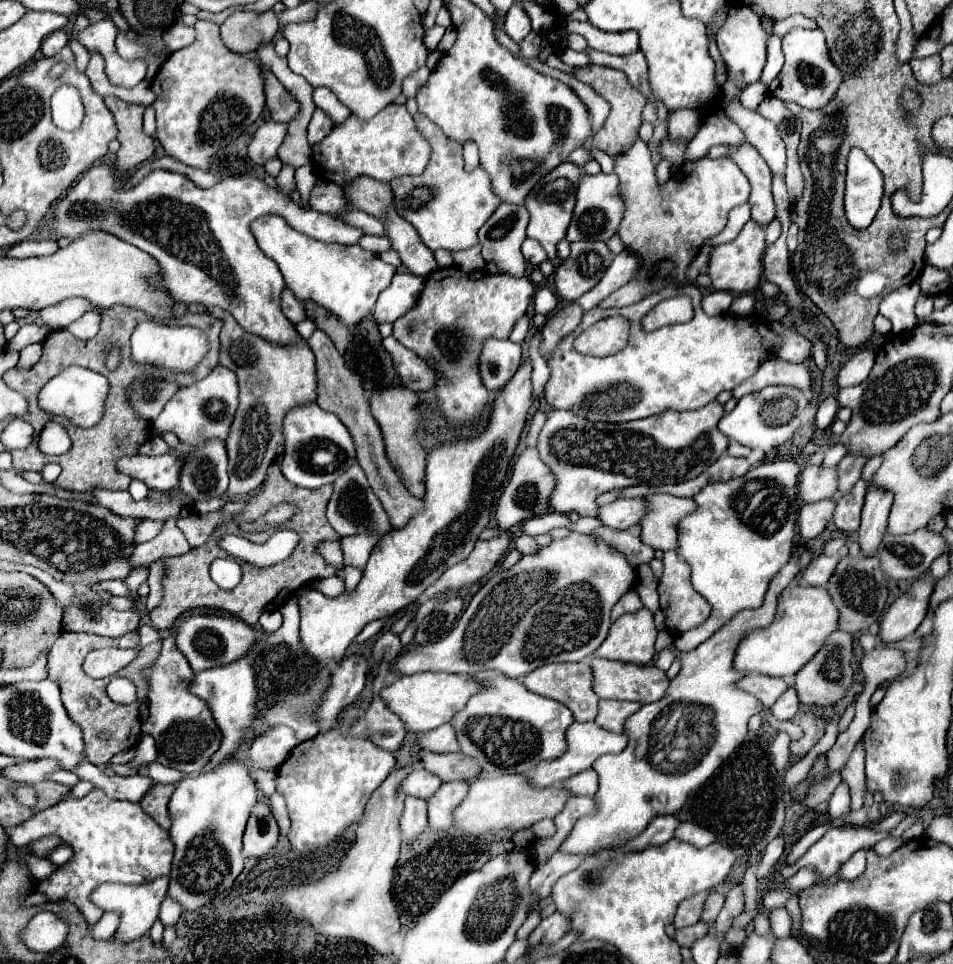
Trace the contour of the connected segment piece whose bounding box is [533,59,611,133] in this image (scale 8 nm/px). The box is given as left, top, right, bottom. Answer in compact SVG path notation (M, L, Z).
M537 59L533 61L533 67L535 67L537 71L541 71L541 73L545 73L545 75L551 75L553 79L559 79L559 81L567 83L567 85L575 91L575 95L583 101L583 105L585 105L587 111L589 111L591 125L593 125L593 133L597 133L597 131L603 127L605 119L609 117L611 105L609 105L599 93L595 93L589 85L577 81L573 75L567 75L567 73L563 73L563 71L559 71L559 69L551 69L551 67L547 67L545 63L541 63L541 61L537 61Z

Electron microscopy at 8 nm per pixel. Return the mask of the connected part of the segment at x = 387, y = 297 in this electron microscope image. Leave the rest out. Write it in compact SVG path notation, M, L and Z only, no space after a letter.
M399 273L391 279L391 285L381 291L375 309L373 319L377 323L393 323L403 315L403 311L409 311L413 303L417 301L417 295L421 295L425 279L411 275L411 273Z

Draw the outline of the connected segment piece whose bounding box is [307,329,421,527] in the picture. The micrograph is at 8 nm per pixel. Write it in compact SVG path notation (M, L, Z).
M319 329L313 331L313 335L307 339L307 345L315 353L315 363L317 363L317 405L321 405L321 409L325 409L329 413L335 413L341 419L341 423L349 429L353 441L357 443L355 445L357 463L363 467L373 493L383 503L383 509L387 511L391 525L403 527L407 523L407 519L411 519L411 515L421 509L421 499L413 497L405 489L405 485L399 481L397 473L389 465L387 457L383 455L383 449L385 449L383 437L381 437L381 431L379 431L375 419L369 413L369 403L367 403L365 389L361 387L361 381L345 367L345 359L337 353L335 345L323 331L319 331Z

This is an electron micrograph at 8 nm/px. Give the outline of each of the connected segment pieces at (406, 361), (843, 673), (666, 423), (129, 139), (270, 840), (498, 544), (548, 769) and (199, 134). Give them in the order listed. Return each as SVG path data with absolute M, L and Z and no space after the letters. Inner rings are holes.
M385 337L383 347L389 351L393 367L399 373L405 387L409 387L411 391L429 391L435 385L433 369L429 369L429 365L413 351L397 343L393 337Z
M833 631L827 637L827 641L823 643L821 651L817 651L817 655L805 667L801 667L801 671L797 671L795 677L793 677L795 689L797 689L799 699L801 699L803 705L825 707L825 705L833 705L835 701L839 701L841 697L845 697L845 693L853 685L851 651L853 651L853 637L849 633L845 633L845 631Z
M717 401L695 411L665 411L659 417L629 423L593 423L573 411L549 411L539 433L537 451L555 477L549 507L557 513L595 515L595 497L611 489L683 483L701 475L729 447L729 439L717 429L723 405Z
M113 95L105 97L105 105L113 113L119 129L117 141L121 143L121 149L117 151L117 167L121 171L127 171L137 163L149 159L155 147L153 147L153 137L147 137L141 129L145 105L137 103L129 105Z
M263 801L255 803L247 821L245 835L243 835L245 855L263 857L275 847L277 837L279 837L279 827L277 827L277 821L273 819L269 805Z
M517 528L516 531L495 537L495 539L489 539L489 541L477 541L475 551L465 561L447 569L427 589L427 597L433 597L433 595L447 591L447 589L457 591L463 585L471 585L471 583L479 581L481 577L485 577L503 559L503 553L507 551L512 537L516 534L523 534L523 532Z
M573 721L565 733L565 739L567 739L567 751L565 755L561 755L559 759L549 759L549 761L539 761L533 771L527 775L529 779L529 785L533 787L553 787L565 779L569 779L571 775L577 775L585 769L591 769L593 761L599 759L601 755L605 753L621 753L627 745L627 739L625 735L615 735L611 731L605 731L601 727L597 727L595 723L579 723L579 721Z
M197 21L193 27L197 31L195 43L169 55L169 59L161 65L159 73L155 75L151 89L157 93L153 107L157 113L157 139L161 147L169 157L175 157L185 165L205 171L209 169L211 157L219 149L235 141L245 131L247 125L257 121L257 117L265 107L265 93L263 93L263 79L257 61L229 51L221 41L219 25L211 21Z

